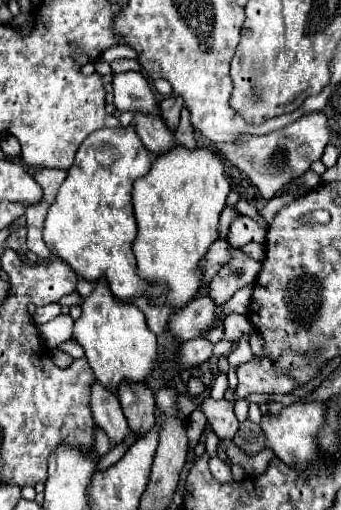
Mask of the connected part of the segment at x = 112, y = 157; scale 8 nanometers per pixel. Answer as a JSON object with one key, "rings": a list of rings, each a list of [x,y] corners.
{"rings":[[[133,124],[127,128],[105,128],[99,132],[93,132],[77,150],[75,162],[67,172],[65,182],[61,184],[55,202],[49,206],[47,218],[45,218],[45,230],[43,240],[53,256],[65,260],[73,272],[87,280],[87,282],[99,282],[105,280],[119,300],[127,300],[133,296],[139,296],[147,290],[149,284],[137,276],[137,264],[131,250],[133,240],[137,238],[137,222],[135,214],[131,212],[131,184],[139,176],[145,176],[151,168],[151,154],[141,144],[139,136],[135,134]]]}

